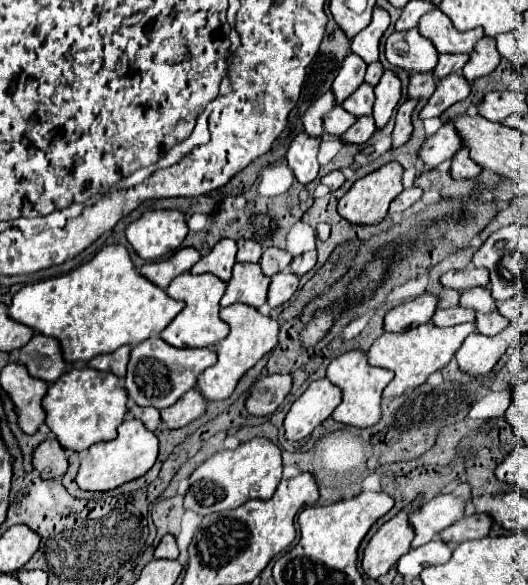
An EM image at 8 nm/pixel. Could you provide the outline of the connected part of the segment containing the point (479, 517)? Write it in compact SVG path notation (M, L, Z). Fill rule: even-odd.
M473 513L473 515L463 517L461 521L453 523L451 527L447 527L447 529L445 529L443 533L439 533L439 535L441 535L441 539L443 539L445 543L455 545L455 543L463 543L465 539L469 541L469 539L479 539L479 537L485 537L485 535L489 533L491 525L493 525L491 515Z

